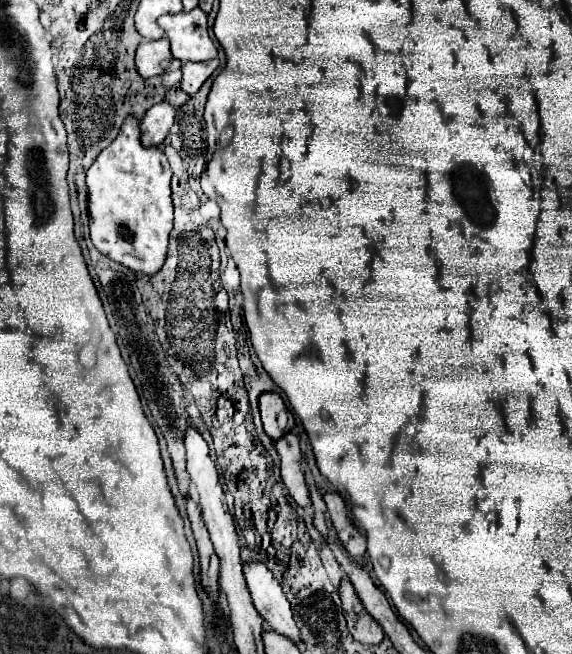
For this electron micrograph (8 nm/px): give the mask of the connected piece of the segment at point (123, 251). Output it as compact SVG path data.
M161 101L153 105L145 117L139 121L133 115L125 119L119 135L115 141L105 147L95 163L87 171L87 201L89 201L89 229L91 229L91 241L93 245L107 257L111 257L117 263L123 263L125 267L131 267L133 271L153 275L161 269L167 255L167 239L173 229L173 205L171 205L171 167L165 157L165 153L159 147L149 145L161 145L167 137L169 129L175 121L175 109Z

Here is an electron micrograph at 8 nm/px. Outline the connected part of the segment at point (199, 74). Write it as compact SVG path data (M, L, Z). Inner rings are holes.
M219 59L207 61L207 63L183 63L183 81L181 87L189 95L195 95L199 87L205 83L205 79L219 67Z

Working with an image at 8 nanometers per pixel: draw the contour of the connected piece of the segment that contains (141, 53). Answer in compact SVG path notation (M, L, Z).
M167 37L159 39L159 41L143 41L137 47L135 65L137 65L137 71L141 75L155 77L155 75L171 71L171 67L181 69L181 61L171 59L171 57L173 57L171 55L171 45L167 43Z

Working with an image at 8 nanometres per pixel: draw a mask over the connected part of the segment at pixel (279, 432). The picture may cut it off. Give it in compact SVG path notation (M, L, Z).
M263 393L261 399L259 399L259 409L261 409L263 427L265 427L265 431L267 431L267 435L271 439L279 439L279 437L283 437L285 433L289 433L295 427L295 421L289 419L287 429L279 429L277 417L285 409L285 403L283 403L283 399L277 393Z

